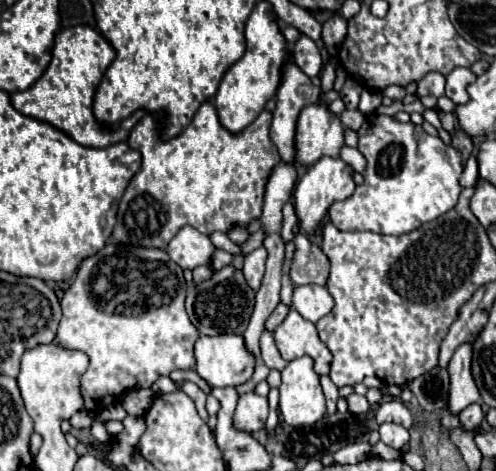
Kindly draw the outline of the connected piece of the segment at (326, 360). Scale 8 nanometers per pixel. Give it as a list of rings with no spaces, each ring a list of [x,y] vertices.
[[[289,310],[287,318],[275,328],[275,344],[283,360],[295,360],[309,356],[315,362],[317,374],[329,374],[331,352],[319,340],[315,324],[307,322],[297,310]]]

